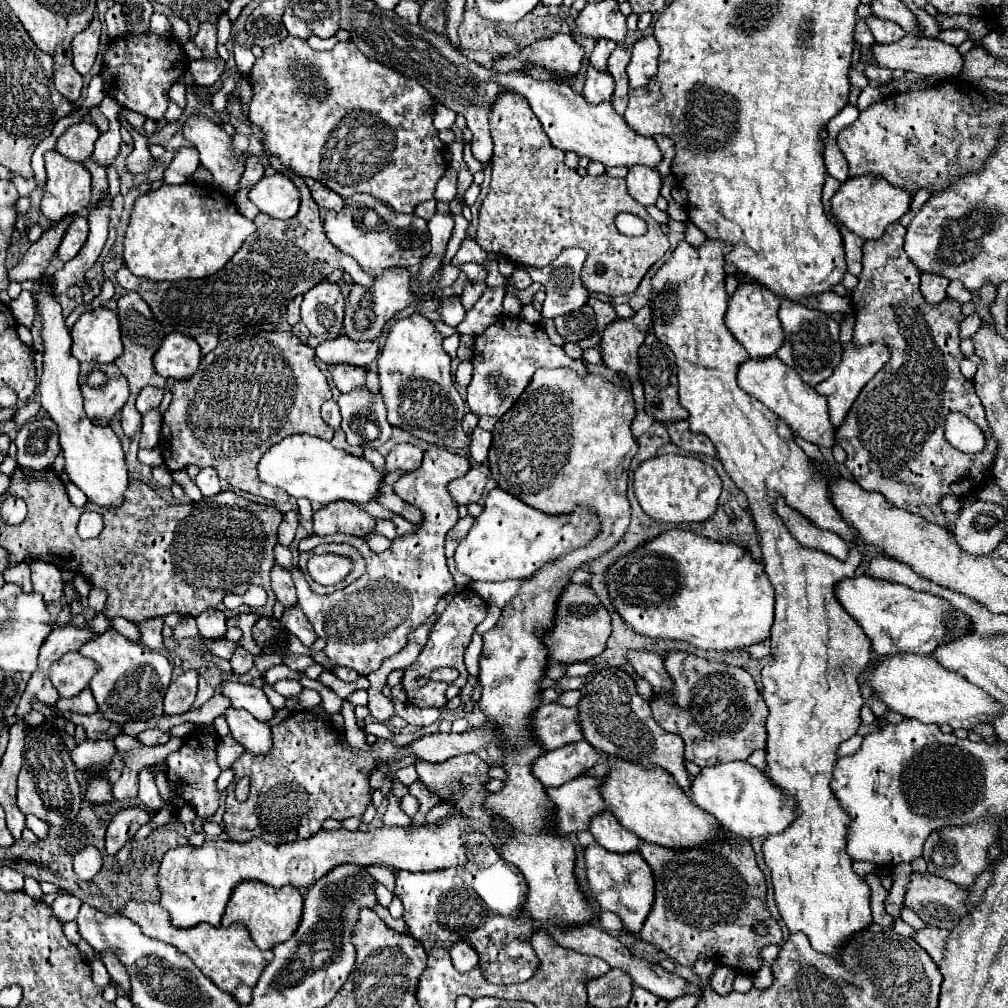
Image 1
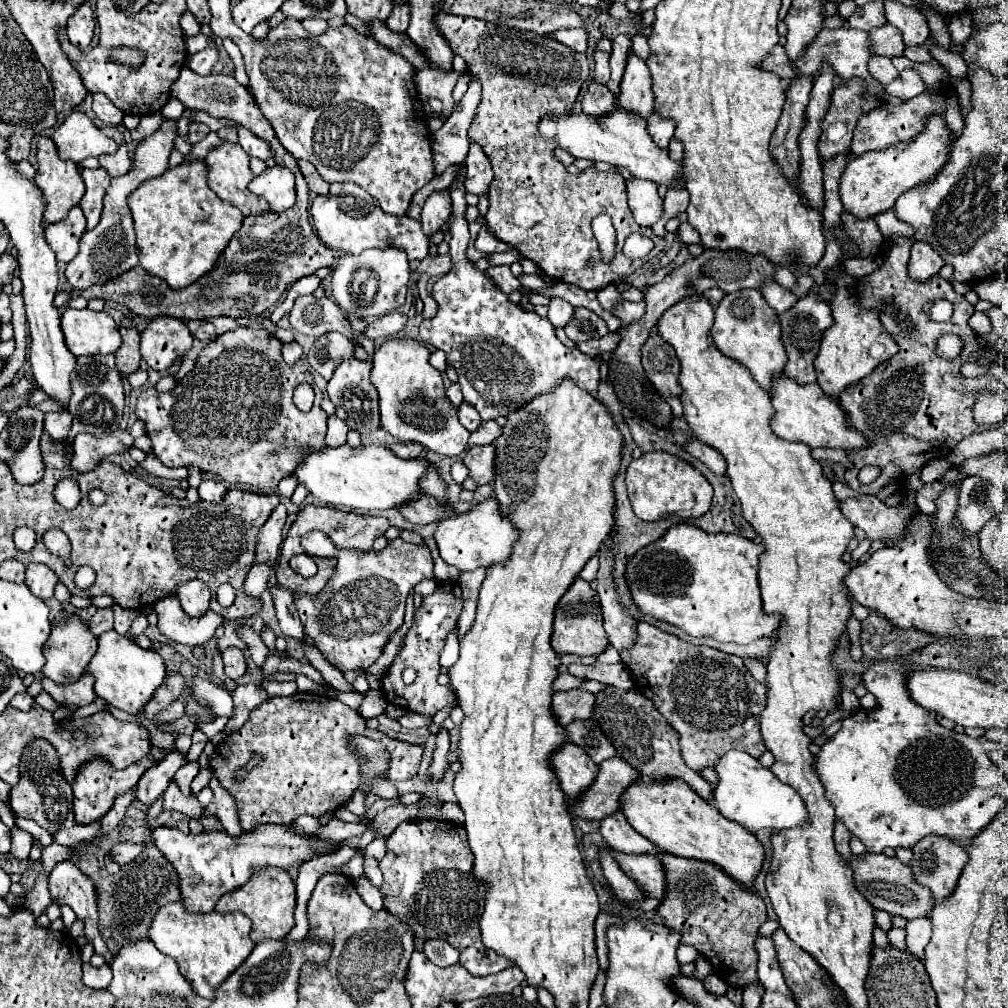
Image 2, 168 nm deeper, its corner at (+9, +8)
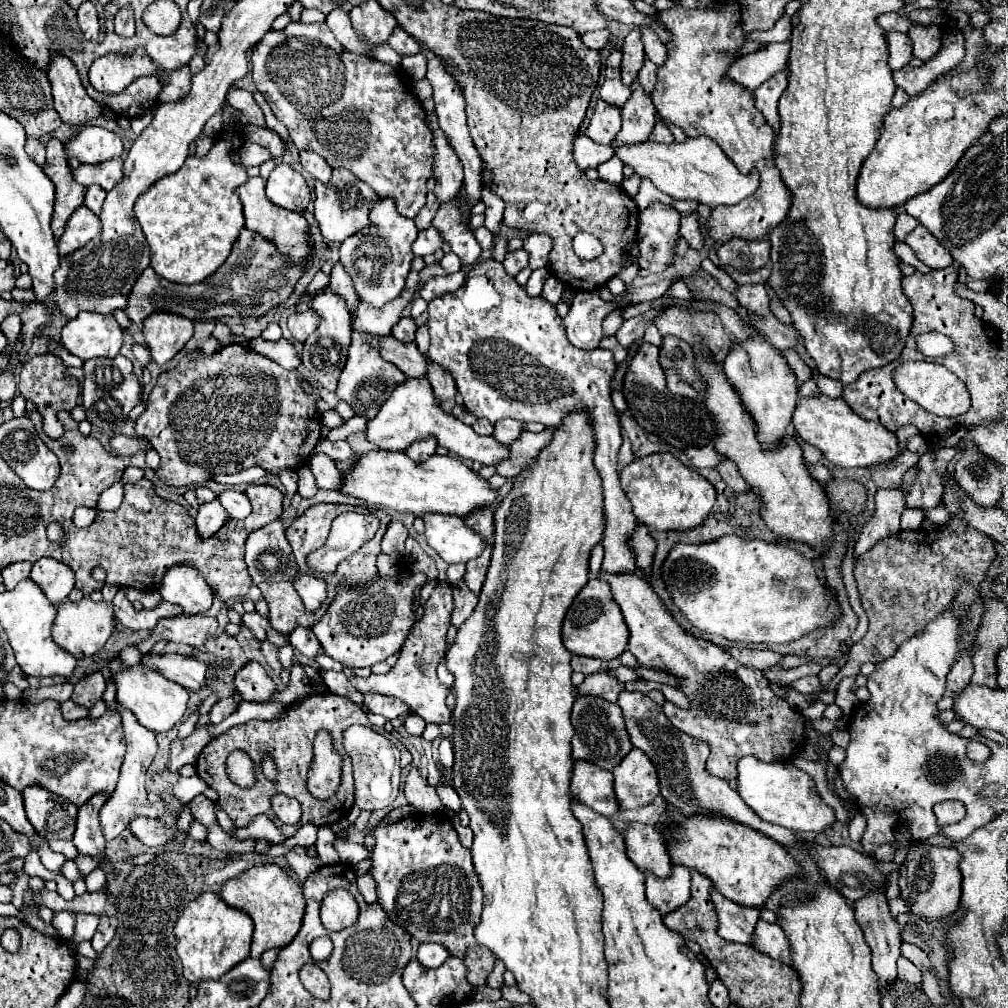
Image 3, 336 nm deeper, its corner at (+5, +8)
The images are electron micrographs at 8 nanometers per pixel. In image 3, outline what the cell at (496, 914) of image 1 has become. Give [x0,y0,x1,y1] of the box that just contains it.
[370,813,496,987]

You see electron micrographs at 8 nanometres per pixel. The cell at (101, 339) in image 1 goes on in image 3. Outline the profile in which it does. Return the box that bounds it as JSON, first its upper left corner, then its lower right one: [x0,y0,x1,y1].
[62,311,124,361]

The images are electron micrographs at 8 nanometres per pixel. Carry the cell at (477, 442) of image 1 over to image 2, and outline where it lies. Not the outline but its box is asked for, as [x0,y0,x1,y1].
[470,421,500,447]

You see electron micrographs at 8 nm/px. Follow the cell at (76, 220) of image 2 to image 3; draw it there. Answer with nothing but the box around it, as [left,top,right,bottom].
[58,205,102,255]

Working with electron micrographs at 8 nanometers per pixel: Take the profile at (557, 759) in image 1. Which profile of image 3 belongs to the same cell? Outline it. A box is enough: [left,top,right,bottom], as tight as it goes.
[570,761,618,815]

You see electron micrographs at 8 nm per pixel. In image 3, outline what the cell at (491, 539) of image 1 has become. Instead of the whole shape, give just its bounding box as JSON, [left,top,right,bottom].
[420,513,486,563]

